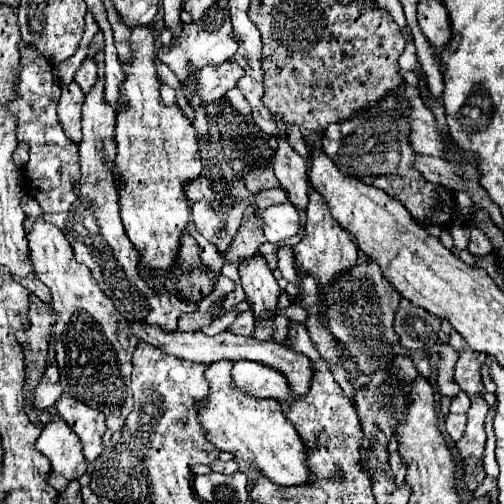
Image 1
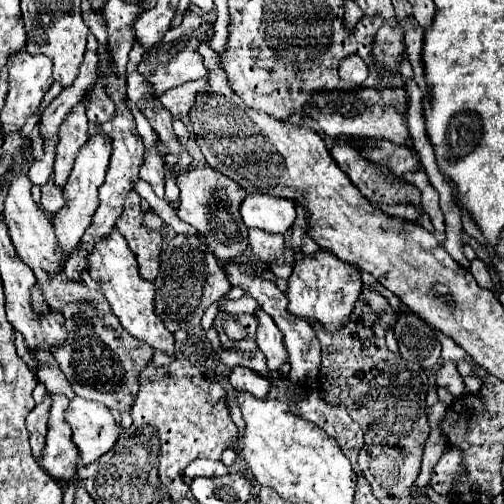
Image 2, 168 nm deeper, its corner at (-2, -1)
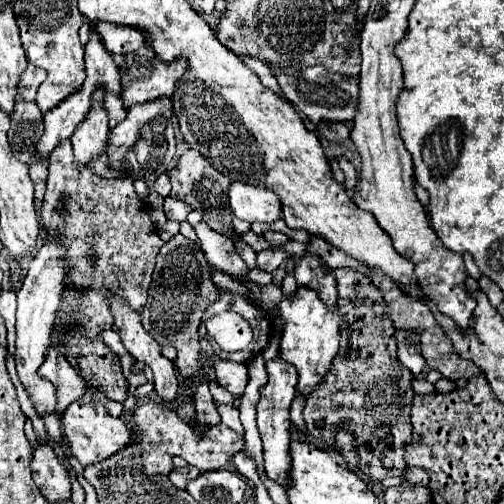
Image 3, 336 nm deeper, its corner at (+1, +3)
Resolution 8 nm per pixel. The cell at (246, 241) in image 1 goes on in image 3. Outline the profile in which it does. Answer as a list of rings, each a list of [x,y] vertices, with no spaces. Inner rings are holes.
[[[177,233],[171,241],[167,241],[159,255],[153,273],[153,283],[149,287],[149,297],[143,307],[143,327],[153,335],[155,341],[167,345],[173,343],[177,349],[177,369],[187,377],[203,375],[203,355],[199,347],[199,333],[197,327],[205,309],[217,301],[223,291],[213,283],[209,263],[199,247],[197,241],[191,241]]]

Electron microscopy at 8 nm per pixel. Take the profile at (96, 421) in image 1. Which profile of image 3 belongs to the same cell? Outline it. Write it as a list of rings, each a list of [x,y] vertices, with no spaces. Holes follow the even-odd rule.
[[[71,403],[63,413],[61,413],[61,427],[63,427],[63,435],[69,443],[71,455],[83,465],[93,465],[99,463],[103,459],[107,459],[109,455],[117,453],[121,447],[125,447],[127,443],[131,443],[131,435],[127,425],[119,419],[119,417],[111,417],[107,413],[105,407],[97,407],[97,405],[81,405],[81,403]]]

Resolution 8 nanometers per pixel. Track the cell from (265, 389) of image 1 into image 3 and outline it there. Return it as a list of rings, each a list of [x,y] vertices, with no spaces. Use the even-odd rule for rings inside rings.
[[[215,361],[213,369],[221,387],[233,395],[243,395],[247,387],[247,365],[239,365],[235,361]]]

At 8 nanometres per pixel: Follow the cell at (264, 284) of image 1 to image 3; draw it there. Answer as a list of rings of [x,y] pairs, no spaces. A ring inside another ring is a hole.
[[[281,353],[265,363],[267,369],[267,385],[261,387],[261,399],[257,403],[257,427],[263,439],[263,459],[265,459],[265,471],[267,475],[281,483],[287,485],[287,473],[291,467],[291,457],[289,457],[289,427],[291,427],[291,419],[289,419],[289,405],[295,397],[295,385],[297,385],[297,369],[293,365],[287,365],[287,361],[281,359]]]

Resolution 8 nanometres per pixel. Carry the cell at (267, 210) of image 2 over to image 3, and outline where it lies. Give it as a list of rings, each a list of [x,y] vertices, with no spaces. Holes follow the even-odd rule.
[[[231,183],[229,205],[235,217],[247,223],[273,223],[281,217],[283,209],[279,197],[273,191],[245,183]]]

